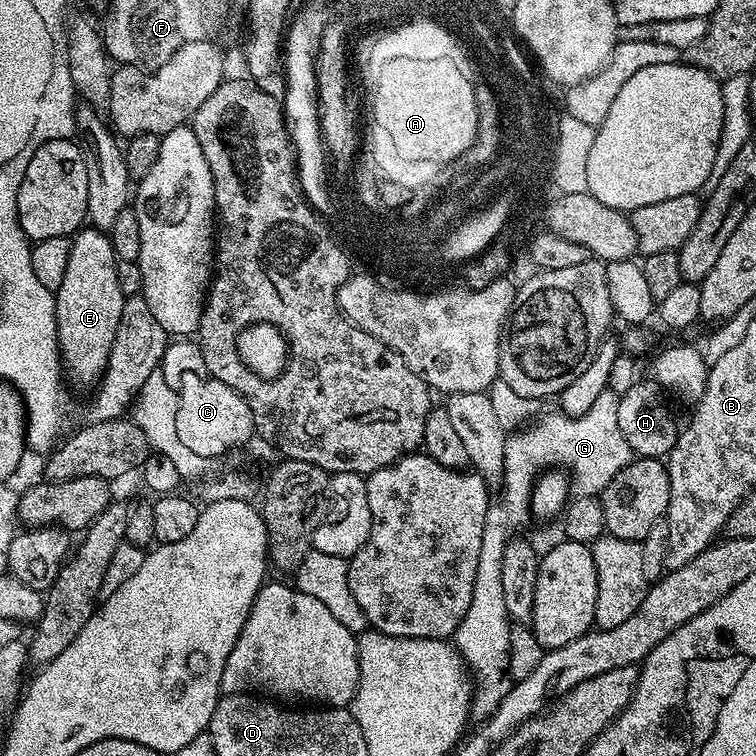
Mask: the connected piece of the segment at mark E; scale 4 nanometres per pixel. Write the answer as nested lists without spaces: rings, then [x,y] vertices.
[[[91,226],[81,227],[80,231],[71,237],[72,250],[70,263],[66,266],[66,274],[62,278],[62,286],[54,293],[56,297],[56,329],[60,343],[60,358],[67,379],[84,388],[99,385],[104,371],[108,369],[110,350],[116,341],[116,331],[122,318],[124,296],[118,286],[116,251],[112,245],[111,235],[107,231]]]

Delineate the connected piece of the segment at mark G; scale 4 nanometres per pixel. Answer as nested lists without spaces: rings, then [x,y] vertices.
[[[612,392],[598,394],[594,406],[579,417],[555,414],[539,417],[530,425],[505,437],[506,449],[503,455],[504,474],[496,493],[489,499],[486,524],[492,520],[504,520],[504,533],[511,537],[520,520],[529,519],[532,489],[528,482],[534,468],[548,462],[558,462],[571,478],[577,495],[597,496],[604,492],[619,470],[624,469],[634,458],[632,448],[622,435],[618,425],[618,402],[620,397]]]

